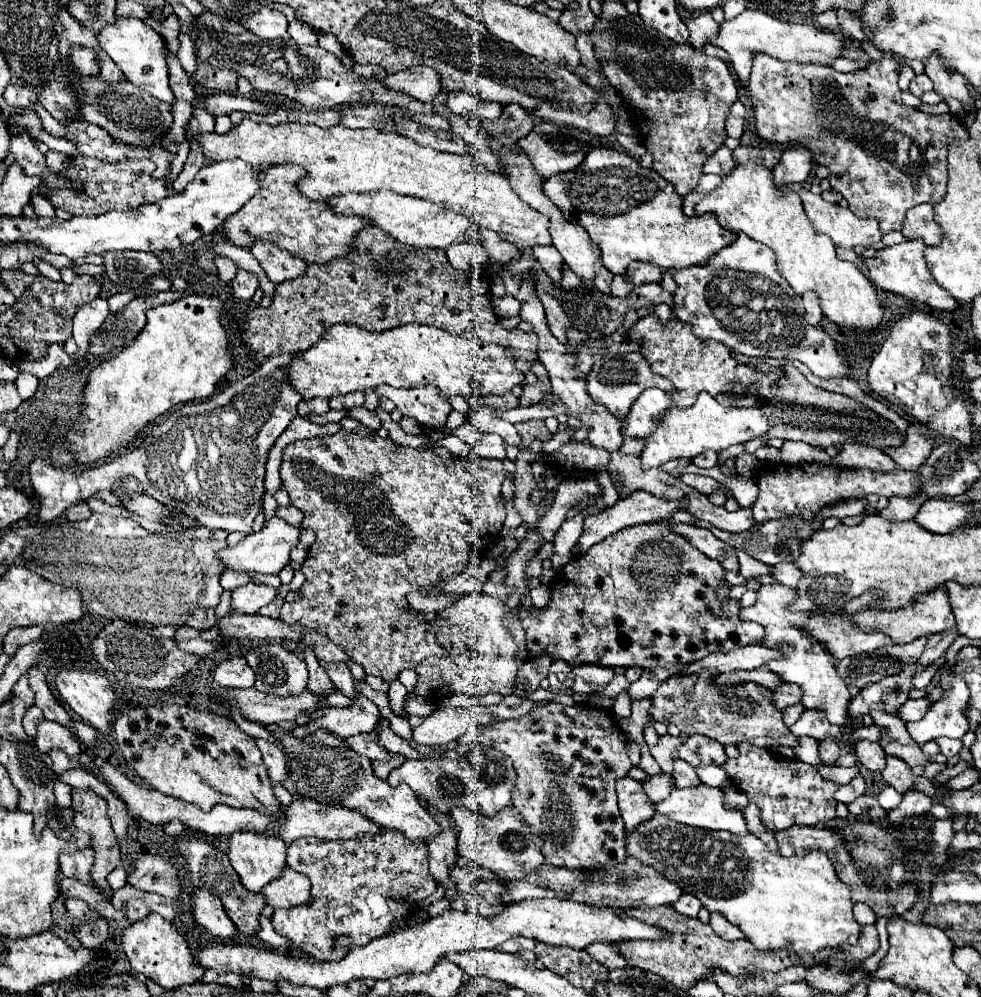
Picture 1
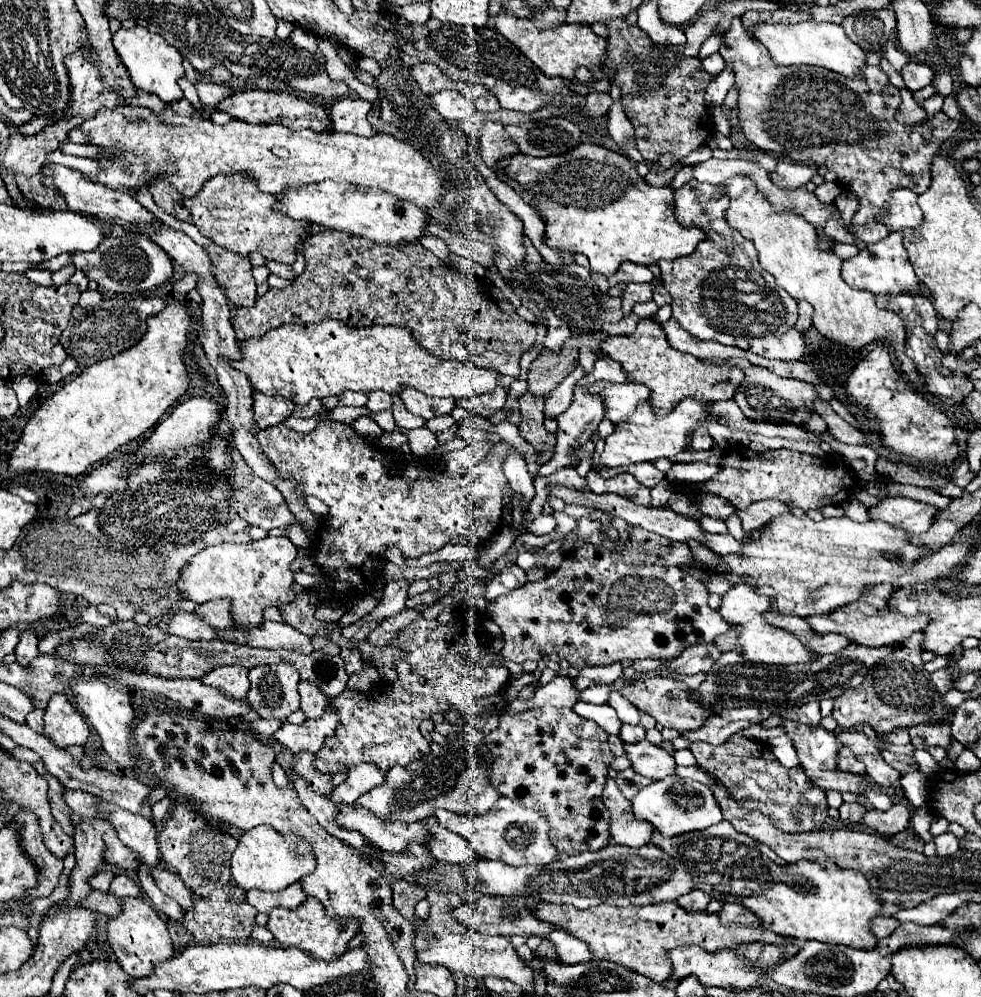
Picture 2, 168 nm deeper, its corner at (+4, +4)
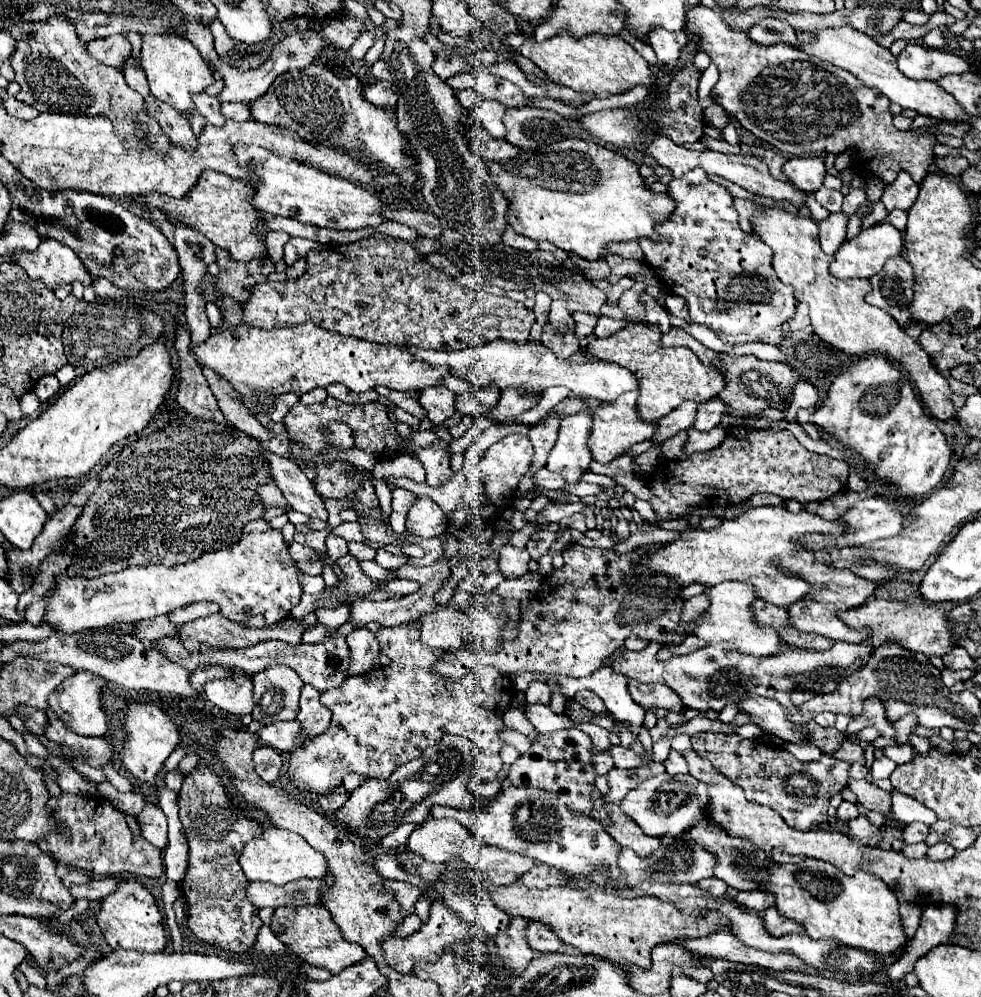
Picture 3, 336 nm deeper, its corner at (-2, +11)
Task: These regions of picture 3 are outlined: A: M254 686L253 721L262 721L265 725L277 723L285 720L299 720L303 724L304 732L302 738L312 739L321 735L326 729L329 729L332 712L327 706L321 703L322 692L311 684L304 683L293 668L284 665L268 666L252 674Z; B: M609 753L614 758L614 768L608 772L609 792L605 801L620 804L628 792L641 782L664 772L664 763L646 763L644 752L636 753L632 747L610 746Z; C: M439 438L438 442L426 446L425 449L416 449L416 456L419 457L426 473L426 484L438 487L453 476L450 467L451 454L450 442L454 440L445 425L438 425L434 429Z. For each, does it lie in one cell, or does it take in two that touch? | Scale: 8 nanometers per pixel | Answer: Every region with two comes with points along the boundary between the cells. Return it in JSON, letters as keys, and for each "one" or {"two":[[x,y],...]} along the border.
{"A":{"two":[[304,683],[299,694],[299,709],[296,713],[296,719]]},"B":{"two":[[646,764],[638,767],[615,767]]},"C":"one"}

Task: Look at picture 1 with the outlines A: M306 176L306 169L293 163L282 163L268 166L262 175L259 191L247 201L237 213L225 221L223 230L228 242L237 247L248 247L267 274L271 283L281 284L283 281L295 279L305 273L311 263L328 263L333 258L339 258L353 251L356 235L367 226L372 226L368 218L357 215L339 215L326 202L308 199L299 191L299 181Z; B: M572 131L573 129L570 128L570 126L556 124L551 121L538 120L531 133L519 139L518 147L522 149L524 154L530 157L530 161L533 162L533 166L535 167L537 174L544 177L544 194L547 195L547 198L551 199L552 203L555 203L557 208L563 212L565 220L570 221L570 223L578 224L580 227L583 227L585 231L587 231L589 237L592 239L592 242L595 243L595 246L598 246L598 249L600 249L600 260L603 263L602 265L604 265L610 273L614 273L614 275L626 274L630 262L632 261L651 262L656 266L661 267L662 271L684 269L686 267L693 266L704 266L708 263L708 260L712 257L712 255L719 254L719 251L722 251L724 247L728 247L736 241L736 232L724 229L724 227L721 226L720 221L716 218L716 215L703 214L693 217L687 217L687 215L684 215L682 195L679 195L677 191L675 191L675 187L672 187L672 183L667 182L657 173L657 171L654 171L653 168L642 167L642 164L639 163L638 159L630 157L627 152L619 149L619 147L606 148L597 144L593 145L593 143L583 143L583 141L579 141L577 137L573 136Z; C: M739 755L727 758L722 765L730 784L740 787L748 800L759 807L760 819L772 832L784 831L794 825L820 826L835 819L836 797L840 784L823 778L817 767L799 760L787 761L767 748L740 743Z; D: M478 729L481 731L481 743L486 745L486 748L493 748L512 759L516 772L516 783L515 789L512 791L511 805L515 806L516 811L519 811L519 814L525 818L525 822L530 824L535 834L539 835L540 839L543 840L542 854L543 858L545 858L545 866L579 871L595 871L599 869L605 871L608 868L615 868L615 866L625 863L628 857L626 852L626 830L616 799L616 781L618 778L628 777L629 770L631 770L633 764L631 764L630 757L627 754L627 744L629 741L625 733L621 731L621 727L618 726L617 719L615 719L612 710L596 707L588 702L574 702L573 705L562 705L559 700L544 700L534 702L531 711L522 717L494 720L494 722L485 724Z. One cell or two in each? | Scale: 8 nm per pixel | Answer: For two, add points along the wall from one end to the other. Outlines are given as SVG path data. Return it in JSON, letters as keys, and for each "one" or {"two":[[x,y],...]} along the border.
{"A":{"two":[[250,248],[258,239],[272,241],[308,263]]},"B":{"two":[[593,145],[578,166],[564,172],[552,174],[544,179]]},"C":"one","D":"one"}

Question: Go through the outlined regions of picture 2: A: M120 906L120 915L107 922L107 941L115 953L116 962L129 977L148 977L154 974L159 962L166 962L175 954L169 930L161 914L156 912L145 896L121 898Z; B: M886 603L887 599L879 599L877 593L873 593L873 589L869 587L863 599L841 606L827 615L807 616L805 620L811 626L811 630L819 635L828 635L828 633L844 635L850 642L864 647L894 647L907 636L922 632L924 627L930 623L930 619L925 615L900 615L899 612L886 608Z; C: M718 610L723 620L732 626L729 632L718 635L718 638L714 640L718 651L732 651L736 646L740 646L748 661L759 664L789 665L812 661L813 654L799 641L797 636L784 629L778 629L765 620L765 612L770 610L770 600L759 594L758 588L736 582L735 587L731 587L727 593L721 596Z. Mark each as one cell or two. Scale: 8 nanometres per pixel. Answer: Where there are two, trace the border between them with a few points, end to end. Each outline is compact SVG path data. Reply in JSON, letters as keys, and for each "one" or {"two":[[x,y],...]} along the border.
{"A":"one","B":"one","C":"one"}

